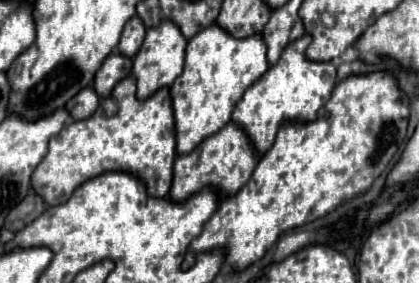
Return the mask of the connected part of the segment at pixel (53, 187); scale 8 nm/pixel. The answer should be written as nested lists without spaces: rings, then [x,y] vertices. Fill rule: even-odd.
[[[134,77],[122,79],[110,97],[102,99],[98,111],[84,121],[66,125],[50,139],[48,153],[30,177],[30,187],[46,205],[66,203],[74,189],[92,177],[108,171],[124,171],[146,183],[146,193],[158,199],[168,195],[172,183],[172,163],[176,159],[174,113],[168,89],[156,91],[146,101],[134,97]]]

